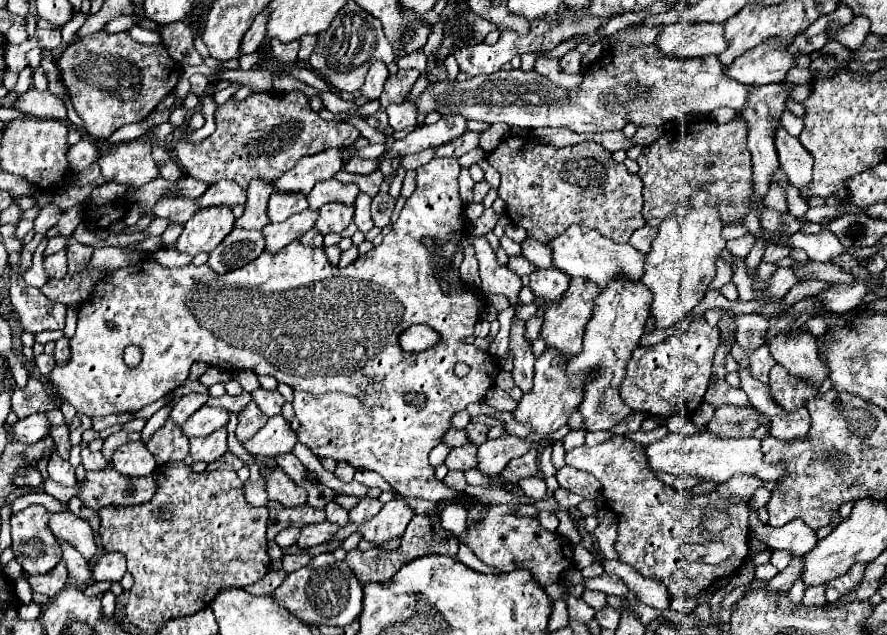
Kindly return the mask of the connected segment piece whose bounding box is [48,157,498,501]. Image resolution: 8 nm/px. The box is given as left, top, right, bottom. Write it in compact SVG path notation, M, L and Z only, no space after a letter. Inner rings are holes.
M434 157L428 165L422 165L420 169L416 169L416 189L414 193L406 199L406 205L404 209L400 211L400 217L398 221L394 223L392 231L384 237L384 241L374 247L370 253L366 255L360 255L352 265L348 267L336 267L336 265L330 265L324 251L322 249L314 249L314 247L304 247L302 243L298 241L292 241L288 247L284 247L282 251L278 251L276 255L272 253L262 253L258 259L254 259L252 263L244 265L242 269L236 269L236 271L230 271L230 273L224 273L224 275L218 275L214 273L208 265L200 265L200 267L194 267L194 265L184 265L184 267L174 267L174 269L166 269L158 263L154 263L152 259L144 259L144 265L142 261L138 261L136 265L132 267L124 267L124 269L118 269L114 271L104 283L100 283L96 287L96 293L94 297L84 303L78 311L78 327L76 327L76 333L74 337L70 339L70 349L72 349L72 355L70 355L70 361L66 365L54 365L48 381L50 381L50 389L54 395L58 395L62 401L68 401L78 413L82 415L88 415L92 419L100 419L100 417L106 417L106 415L116 415L116 413L136 413L140 409L144 409L146 405L162 399L164 395L172 393L176 387L180 387L190 371L190 365L194 361L202 361L202 363L208 363L212 367L220 367L222 371L232 371L232 369L250 369L254 371L256 375L274 375L278 383L286 383L294 389L294 411L296 411L296 417L300 419L300 429L298 429L298 441L306 447L310 447L310 451L316 455L316 457L332 457L336 461L346 461L350 463L352 467L358 467L358 469L370 469L370 471L376 471L378 475L382 475L398 493L406 495L406 497L420 497L420 499L430 499L430 501L438 501L438 499L452 499L456 497L460 491L452 491L452 489L446 489L442 481L434 479L434 467L430 467L428 463L428 453L440 443L442 435L450 429L450 417L460 411L460 409L466 409L468 403L474 403L474 401L482 401L486 391L494 385L494 379L496 379L496 365L494 365L494 357L489 352L477 349L473 344L467 344L462 339L472 335L474 333L474 325L478 323L478 319L482 317L484 313L484 299L474 291L474 287L466 287L462 283L450 283L448 281L448 293L442 291L440 283L444 283L442 277L438 277L436 269L434 267L440 267L440 269L450 269L452 267L452 257L454 253L460 249L462 245L462 239L466 235L466 221L462 219L462 199L460 199L460 193L458 193L458 173L460 173L460 165L458 165L458 159L456 157ZM424 237L430 237L436 245L436 249L428 249L424 245ZM414 323L424 323L432 329L436 329L438 333L442 333L442 337L448 339L448 343L438 343L436 347L428 349L428 351L422 351L422 353L406 353L402 351L402 347L398 345L398 337L404 329L408 329L410 325ZM128 345L138 345L142 349L142 361L138 367L130 369L126 367L126 363L122 361L122 353ZM340 361L352 361L352 365L368 365L368 377L372 377L372 383L376 381L376 393L372 393L372 397L364 397L364 393L308 393L308 389L304 389L304 385L300 385L304 381L304 375L306 375L306 369L312 369L312 365L340 365ZM462 361L462 363L468 363L470 366L470 373L466 377L456 377L454 375L454 365ZM408 391L422 391L428 395L428 405L420 411L408 407L404 401L402 401L402 393L408 393Z

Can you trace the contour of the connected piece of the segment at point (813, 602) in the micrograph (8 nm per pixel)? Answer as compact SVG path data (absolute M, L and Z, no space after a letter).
M816 585L816 587L808 587L802 599L804 607L824 607L826 605L826 597L824 597L824 589L826 585Z

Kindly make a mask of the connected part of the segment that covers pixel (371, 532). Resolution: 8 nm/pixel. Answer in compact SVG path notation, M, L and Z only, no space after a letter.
M388 501L380 513L360 525L348 521L340 533L336 535L327 543L334 541L342 541L352 533L360 533L366 541L374 543L374 545L384 545L384 541L392 541L392 539L400 539L406 531L406 525L410 523L410 519L414 517L414 511L404 503L404 501Z

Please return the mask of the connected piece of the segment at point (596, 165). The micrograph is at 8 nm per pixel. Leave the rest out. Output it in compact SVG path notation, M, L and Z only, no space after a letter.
M508 137L488 155L488 163L502 177L498 197L505 202L512 225L524 227L528 241L534 239L550 245L570 225L586 225L604 237L626 243L636 229L646 225L640 213L640 177L616 163L612 153L598 143L590 141L556 149L524 137Z

